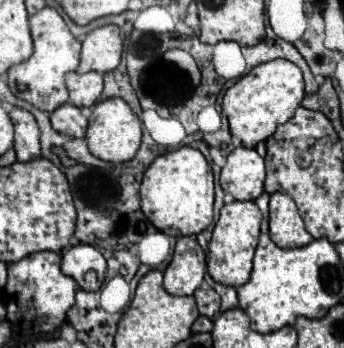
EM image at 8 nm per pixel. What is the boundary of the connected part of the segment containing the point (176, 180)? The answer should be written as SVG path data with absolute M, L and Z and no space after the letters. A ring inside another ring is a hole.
M182 146L158 156L144 172L140 186L140 206L144 216L170 236L200 234L214 222L214 177L200 150Z

